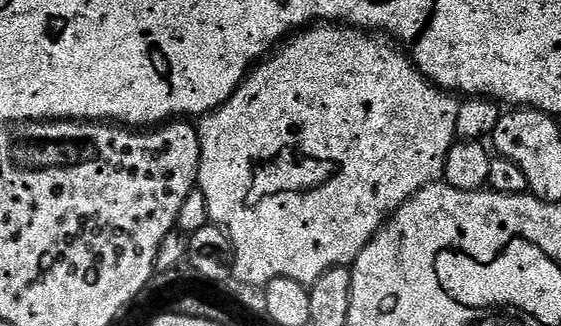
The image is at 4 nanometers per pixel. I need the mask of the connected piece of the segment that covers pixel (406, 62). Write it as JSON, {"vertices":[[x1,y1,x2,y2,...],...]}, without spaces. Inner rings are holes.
{"vertices":[[312,24,286,39,274,53,258,63,224,106,198,119,201,160,197,189,205,196,205,204,209,204,211,222,227,231,231,238,235,249,233,274,236,279,239,277,241,281,258,288,266,288,274,278,288,278,310,284,334,266,350,267,384,222,403,203,421,188,442,179,445,160,457,141,455,129,460,99,454,93,433,85,417,69,414,61,408,55,406,58,398,48,390,37,375,32,344,28,339,24]]}

